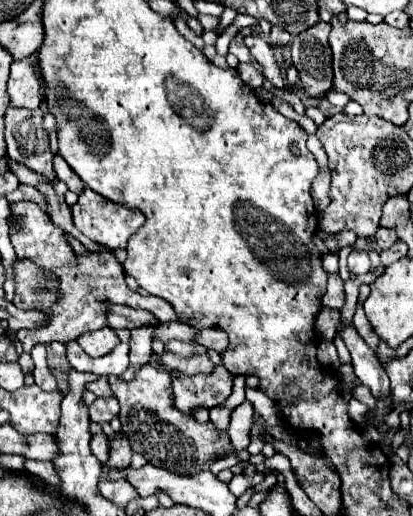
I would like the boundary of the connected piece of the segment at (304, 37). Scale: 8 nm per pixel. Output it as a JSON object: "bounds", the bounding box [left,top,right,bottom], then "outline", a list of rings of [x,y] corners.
{"bounds":[291,22,333,98],"outline":[[[319,22],[293,36],[291,58],[299,70],[303,90],[313,98],[325,98],[333,88],[333,60],[329,48],[329,22]]]}

